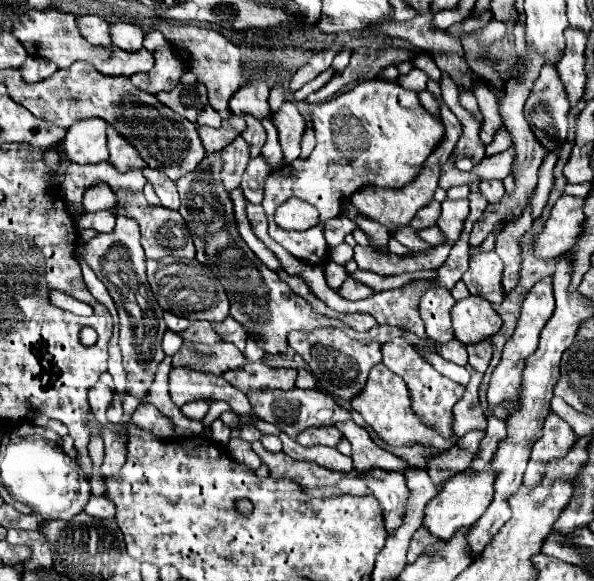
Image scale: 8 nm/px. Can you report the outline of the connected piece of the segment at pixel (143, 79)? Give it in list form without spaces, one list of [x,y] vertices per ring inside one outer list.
[[[171,46],[159,47],[154,52],[154,67],[149,73],[136,73],[130,77],[132,84],[140,90],[156,95],[176,88],[186,64]]]

